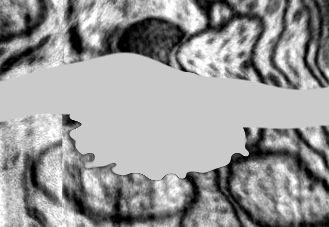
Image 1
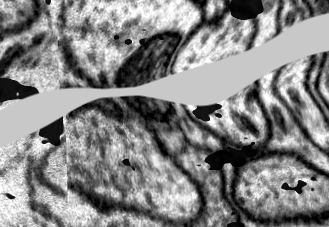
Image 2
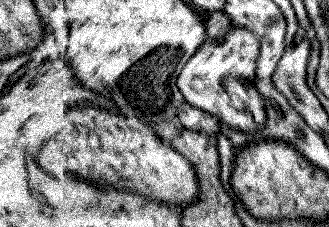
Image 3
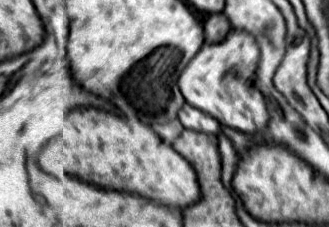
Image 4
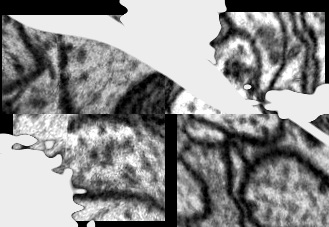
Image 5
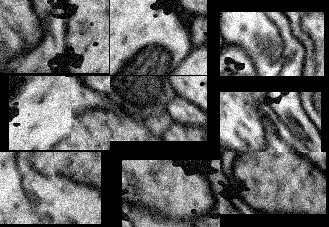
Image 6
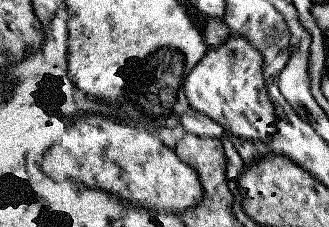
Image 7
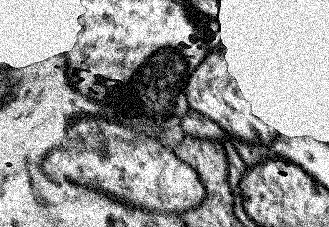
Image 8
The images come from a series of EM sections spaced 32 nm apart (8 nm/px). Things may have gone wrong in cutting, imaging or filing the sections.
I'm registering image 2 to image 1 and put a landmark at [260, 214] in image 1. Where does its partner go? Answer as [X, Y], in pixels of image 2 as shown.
[261, 208]

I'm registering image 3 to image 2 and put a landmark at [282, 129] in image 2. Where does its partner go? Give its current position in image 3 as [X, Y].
[277, 112]

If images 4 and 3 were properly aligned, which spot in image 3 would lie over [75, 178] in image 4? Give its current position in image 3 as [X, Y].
[75, 178]

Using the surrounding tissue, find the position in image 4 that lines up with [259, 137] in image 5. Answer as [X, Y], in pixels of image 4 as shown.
[250, 132]

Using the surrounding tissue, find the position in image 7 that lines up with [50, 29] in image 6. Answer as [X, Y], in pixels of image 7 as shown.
[52, 32]

